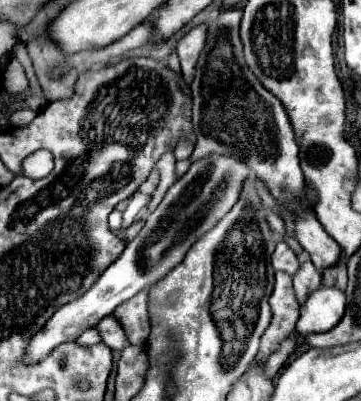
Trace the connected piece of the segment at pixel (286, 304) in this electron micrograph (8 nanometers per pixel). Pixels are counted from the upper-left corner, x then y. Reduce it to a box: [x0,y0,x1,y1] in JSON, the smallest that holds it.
[254,272,300,364]

